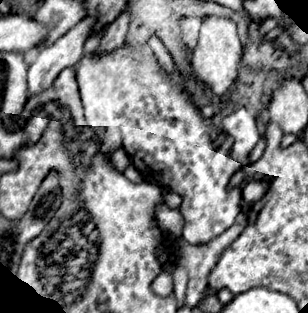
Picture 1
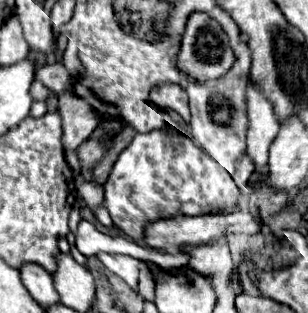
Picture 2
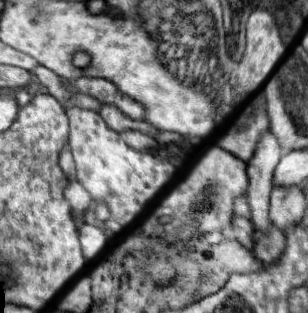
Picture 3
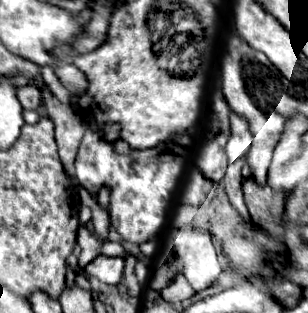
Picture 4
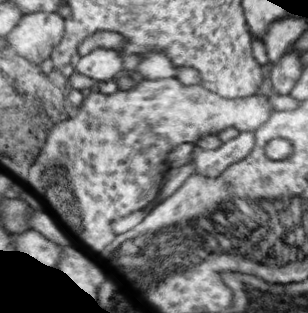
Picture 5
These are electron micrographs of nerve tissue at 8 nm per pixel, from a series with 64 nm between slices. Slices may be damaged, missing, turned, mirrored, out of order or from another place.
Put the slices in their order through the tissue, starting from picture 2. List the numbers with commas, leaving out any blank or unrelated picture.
2, 4, 1, 3, 5

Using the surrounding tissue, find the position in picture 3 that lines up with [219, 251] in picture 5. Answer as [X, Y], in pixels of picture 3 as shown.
[221, 63]

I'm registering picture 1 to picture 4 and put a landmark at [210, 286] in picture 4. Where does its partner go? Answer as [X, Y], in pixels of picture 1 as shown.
[196, 3]

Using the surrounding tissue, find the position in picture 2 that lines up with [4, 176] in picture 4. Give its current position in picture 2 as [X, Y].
[7, 163]

